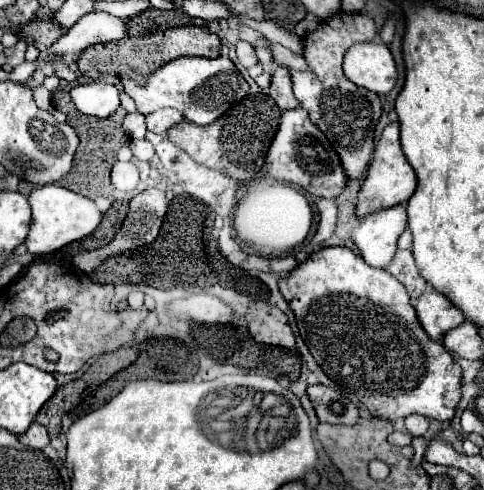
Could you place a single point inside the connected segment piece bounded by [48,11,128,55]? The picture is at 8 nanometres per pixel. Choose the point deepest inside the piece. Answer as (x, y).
(93, 28)

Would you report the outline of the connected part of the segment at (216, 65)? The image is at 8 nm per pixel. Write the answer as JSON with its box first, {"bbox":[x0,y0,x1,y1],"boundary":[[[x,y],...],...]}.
{"bbox":[122,57,250,125],"boundary":[[[180,57],[154,71],[144,87],[126,77],[122,77],[122,85],[126,95],[134,99],[138,113],[148,115],[156,109],[172,107],[196,125],[208,125],[210,121],[216,121],[230,109],[234,101],[246,99],[246,95],[250,93],[250,85],[228,57]]]}

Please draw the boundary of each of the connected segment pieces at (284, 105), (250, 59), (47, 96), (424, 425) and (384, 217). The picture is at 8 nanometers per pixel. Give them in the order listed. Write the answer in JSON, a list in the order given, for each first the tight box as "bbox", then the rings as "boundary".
[{"bbox":[268,67,300,109],"boundary":[[[280,67],[272,75],[272,85],[270,85],[268,95],[276,101],[276,105],[280,109],[296,109],[296,107],[300,107],[298,99],[292,93],[292,79],[290,79],[290,71],[286,67]]]},{"bbox":[236,41,258,67],"boundary":[[[238,41],[236,43],[236,53],[238,53],[238,59],[240,59],[240,63],[244,67],[252,67],[252,65],[258,63],[258,57],[254,53],[254,47],[250,43],[246,43],[246,41]]]},{"bbox":[34,85,52,109],"boundary":[[[42,85],[34,87],[34,101],[40,109],[50,109],[52,107],[52,93],[48,93]]]},{"bbox":[406,415,428,437],"boundary":[[[408,415],[406,417],[406,429],[412,437],[420,437],[428,429],[428,419],[422,417],[422,415]]]},{"bbox":[352,207,406,269],"boundary":[[[388,207],[364,217],[352,231],[352,241],[370,267],[384,269],[396,255],[396,243],[406,229],[406,207]]]}]

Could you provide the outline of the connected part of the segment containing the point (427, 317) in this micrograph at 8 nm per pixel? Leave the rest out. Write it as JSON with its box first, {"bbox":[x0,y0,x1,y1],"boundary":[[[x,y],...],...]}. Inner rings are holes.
{"bbox":[416,289,466,341],"boundary":[[[428,289],[416,301],[416,311],[418,311],[418,319],[424,327],[424,331],[434,341],[442,341],[442,337],[450,329],[454,329],[466,321],[462,311],[458,307],[454,307],[454,303],[450,303],[450,299],[446,299],[446,295],[442,295],[434,289]]]}

